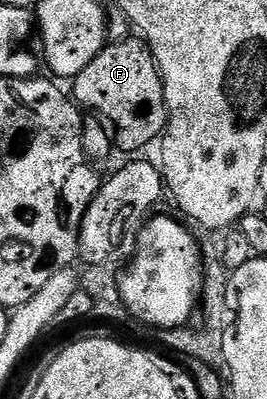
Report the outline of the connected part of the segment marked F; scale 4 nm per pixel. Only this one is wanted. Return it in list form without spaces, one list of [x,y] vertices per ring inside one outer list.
[[[128,39],[104,45],[97,59],[74,77],[73,85],[74,100],[84,110],[94,110],[106,122],[118,148],[120,145],[125,152],[131,153],[162,138],[163,130],[167,128],[163,80],[159,77],[159,66],[155,64],[151,48],[142,40]]]

